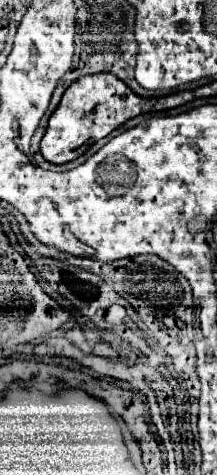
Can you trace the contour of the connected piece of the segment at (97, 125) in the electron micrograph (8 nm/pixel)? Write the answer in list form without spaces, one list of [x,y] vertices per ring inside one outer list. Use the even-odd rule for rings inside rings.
[[[109,72],[83,76],[65,90],[57,110],[49,118],[47,132],[41,140],[41,154],[45,156],[45,160],[49,160],[53,164],[71,162],[71,160],[79,158],[81,154],[85,154],[87,146],[105,138],[115,128],[119,128],[127,120],[135,118],[137,114],[149,112],[149,110],[169,110],[169,108],[175,108],[189,100],[193,100],[191,92],[179,92],[179,94],[171,94],[171,96],[163,96],[163,98],[141,98],[141,96],[133,94],[125,82],[117,80],[117,76],[113,76]]]

